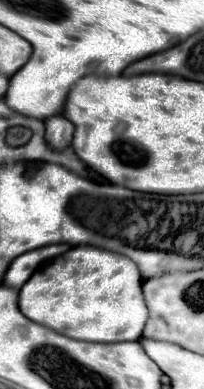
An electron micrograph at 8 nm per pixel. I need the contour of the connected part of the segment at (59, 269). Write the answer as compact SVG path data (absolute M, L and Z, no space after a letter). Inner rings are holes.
M94 246L70 248L38 268L22 286L18 306L32 322L84 342L140 340L148 320L138 266L126 256Z

